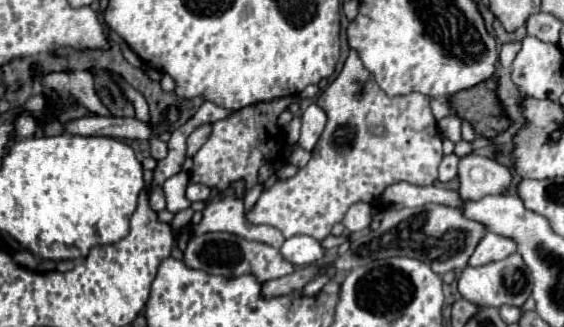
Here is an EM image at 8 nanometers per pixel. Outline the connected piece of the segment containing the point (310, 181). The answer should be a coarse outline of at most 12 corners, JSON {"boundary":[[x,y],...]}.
{"boundary":[[350,50],[316,104],[322,146],[246,212],[330,236],[384,184],[430,186],[430,96],[388,96]]}

